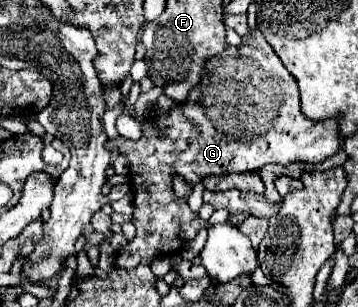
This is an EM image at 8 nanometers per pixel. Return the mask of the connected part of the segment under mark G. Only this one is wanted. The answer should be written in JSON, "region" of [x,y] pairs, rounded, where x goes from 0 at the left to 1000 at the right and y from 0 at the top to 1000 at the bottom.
{"region":[[[723,94],[696,101],[679,121],[673,153],[634,153],[628,166],[595,179],[567,231],[561,264],[534,290],[517,336],[489,342],[472,368],[416,375],[394,401],[399,440],[388,459],[360,459],[327,446],[299,459],[304,492],[332,492],[360,524],[360,583],[372,622],[372,713],[383,739],[383,765],[327,818],[321,863],[332,876],[377,876],[383,863],[416,863],[433,837],[489,831],[506,818],[517,785],[539,779],[556,739],[578,739],[550,694],[528,681],[517,648],[494,648],[483,635],[483,577],[511,577],[528,603],[556,596],[584,570],[634,570],[634,564],[684,564],[718,557],[746,531],[863,531],[885,537],[913,511],[936,505],[953,485],[953,440],[936,388],[913,388],[908,401],[880,401],[841,368],[835,349],[835,296],[824,251],[802,231],[785,192],[768,179],[757,147],[740,134]]]}

